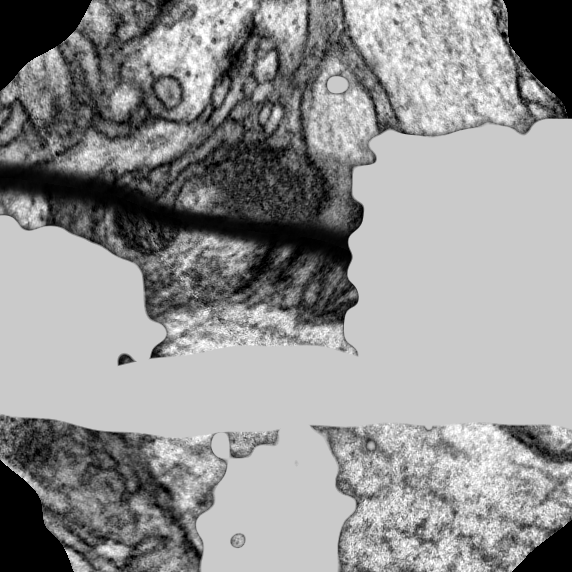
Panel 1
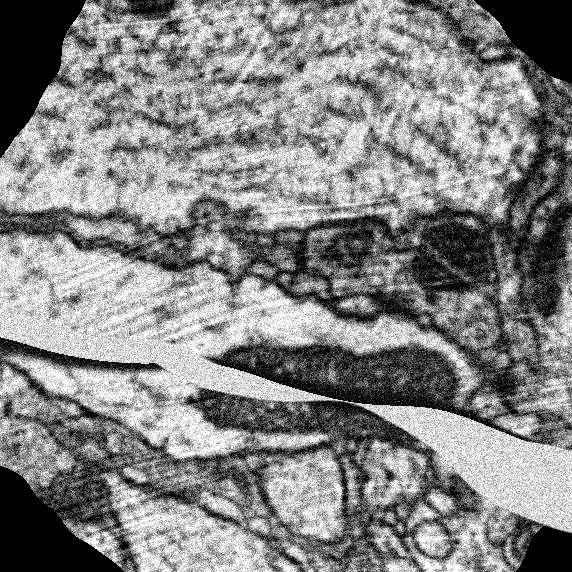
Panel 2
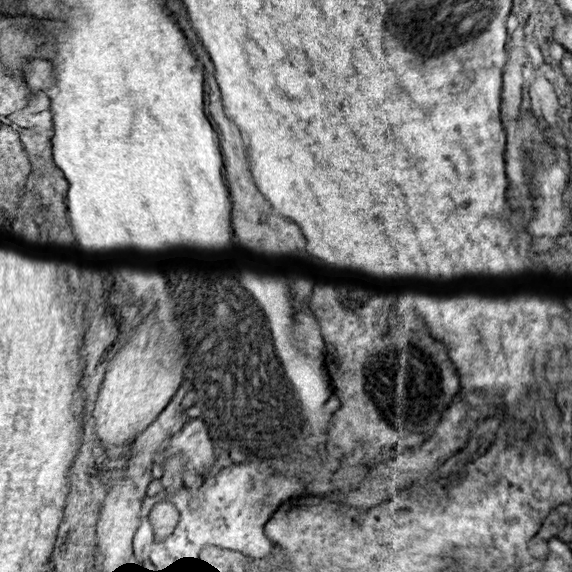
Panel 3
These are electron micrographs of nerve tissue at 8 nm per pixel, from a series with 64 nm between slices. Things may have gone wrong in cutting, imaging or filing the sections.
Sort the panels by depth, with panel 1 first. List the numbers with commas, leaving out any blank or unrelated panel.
1, 3, 2

